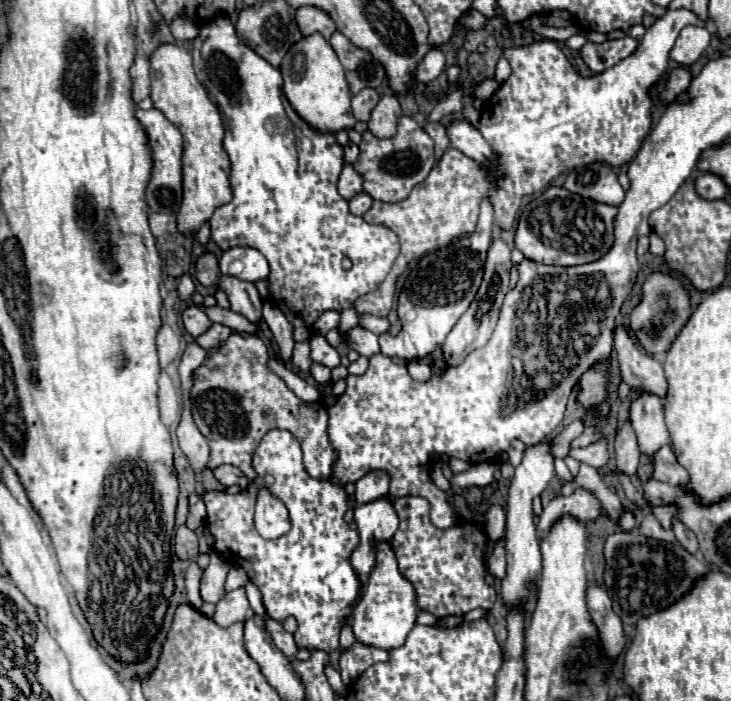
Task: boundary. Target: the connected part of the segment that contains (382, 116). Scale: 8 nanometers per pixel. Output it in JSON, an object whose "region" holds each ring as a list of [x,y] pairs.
{"region":[[[383,96],[379,104],[373,108],[369,118],[369,130],[377,138],[391,138],[395,136],[397,120],[403,116],[403,110],[399,106],[399,100],[395,96]]]}

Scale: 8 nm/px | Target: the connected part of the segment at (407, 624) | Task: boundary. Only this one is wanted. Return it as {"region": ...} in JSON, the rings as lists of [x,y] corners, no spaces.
{"region":[[[379,542],[375,546],[375,568],[369,574],[367,586],[351,618],[351,628],[355,632],[357,642],[365,646],[383,648],[383,650],[399,648],[403,646],[407,634],[415,626],[417,614],[419,614],[419,606],[417,606],[417,594],[415,594],[413,584],[399,572],[391,544]]]}

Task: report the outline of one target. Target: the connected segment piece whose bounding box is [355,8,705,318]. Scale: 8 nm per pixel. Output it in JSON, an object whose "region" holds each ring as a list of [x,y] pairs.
{"region":[[[687,8],[667,10],[665,16],[647,28],[639,48],[631,56],[593,78],[577,74],[553,40],[505,50],[503,54],[509,58],[513,74],[485,102],[478,126],[497,154],[495,168],[485,168],[459,150],[447,148],[431,174],[417,184],[405,200],[395,204],[373,202],[363,214],[363,220],[395,230],[401,238],[401,262],[393,264],[375,292],[355,302],[357,316],[373,314],[385,318],[393,306],[395,282],[407,264],[465,234],[472,234],[483,198],[503,200],[503,230],[509,230],[515,222],[521,198],[545,190],[551,180],[565,170],[589,162],[605,162],[615,168],[629,164],[651,128],[649,88],[665,74],[669,50],[687,24],[705,26],[705,20],[699,20],[699,16]]]}

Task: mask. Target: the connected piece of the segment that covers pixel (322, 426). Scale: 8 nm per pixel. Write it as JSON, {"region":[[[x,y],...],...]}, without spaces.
{"region":[[[231,332],[231,336],[217,350],[209,352],[205,362],[193,372],[191,412],[201,434],[209,438],[209,470],[231,464],[249,480],[255,480],[251,456],[269,430],[283,428],[297,430],[295,434],[301,438],[303,462],[309,476],[315,480],[329,480],[333,474],[335,450],[327,440],[327,408],[321,402],[311,404],[299,400],[277,374],[269,372],[267,358],[267,346],[261,338]]]}

